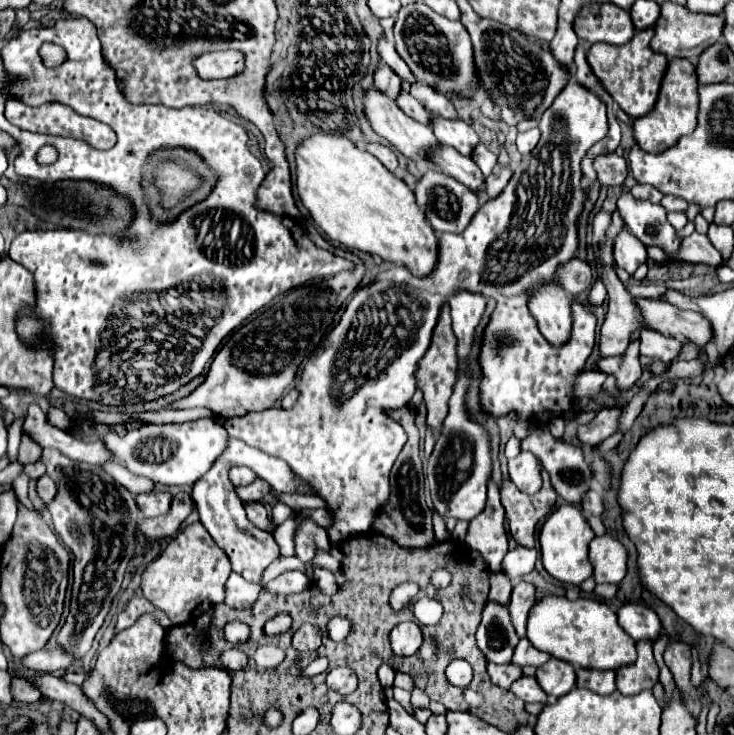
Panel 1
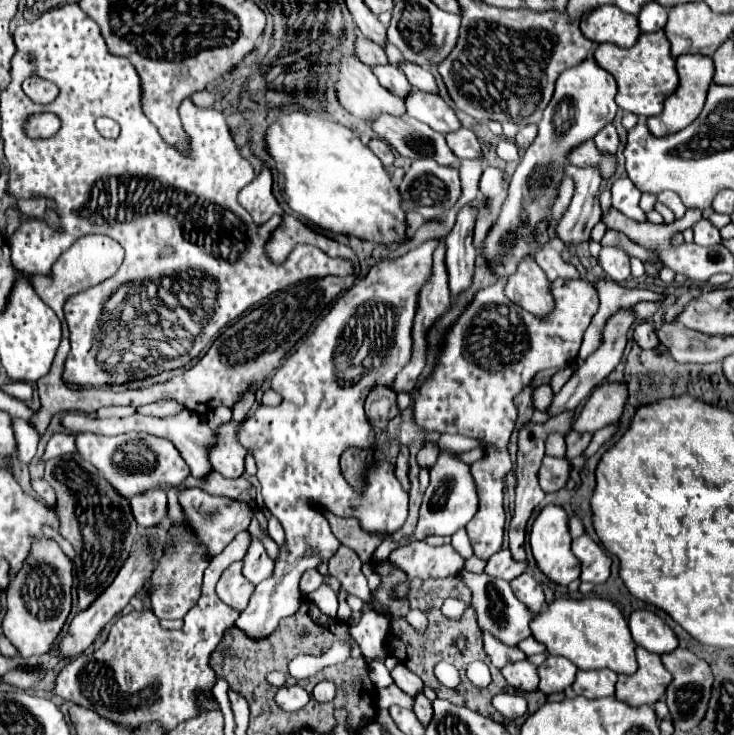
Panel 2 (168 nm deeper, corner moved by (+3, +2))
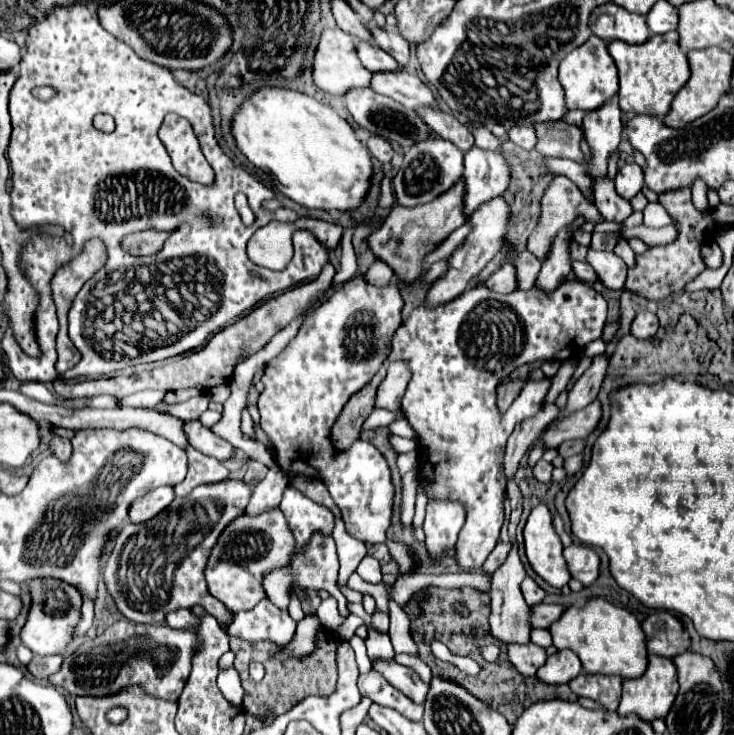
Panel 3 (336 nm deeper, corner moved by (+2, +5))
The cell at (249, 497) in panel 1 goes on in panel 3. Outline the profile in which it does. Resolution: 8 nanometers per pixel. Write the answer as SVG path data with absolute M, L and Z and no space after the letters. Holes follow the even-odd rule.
M187 447L187 457L189 457L189 473L183 479L183 483L177 483L173 487L177 497L185 497L191 493L193 487L203 485L203 483L217 483L227 479L229 471L223 467L223 463L219 463L217 459L211 459L199 451L195 451L193 447Z

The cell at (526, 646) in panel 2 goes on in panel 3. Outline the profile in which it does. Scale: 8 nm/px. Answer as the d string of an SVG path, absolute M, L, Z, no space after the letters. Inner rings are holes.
M535 629L531 633L531 641L535 645L539 645L539 647L549 647L551 645L551 633L549 633L549 629Z

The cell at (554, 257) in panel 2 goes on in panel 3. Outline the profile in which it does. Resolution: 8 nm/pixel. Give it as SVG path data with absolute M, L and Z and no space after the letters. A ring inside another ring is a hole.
M511 251L511 261L515 263L515 269L517 269L517 275L519 275L519 289L531 289L537 275L539 275L539 269L541 269L541 263L527 251Z

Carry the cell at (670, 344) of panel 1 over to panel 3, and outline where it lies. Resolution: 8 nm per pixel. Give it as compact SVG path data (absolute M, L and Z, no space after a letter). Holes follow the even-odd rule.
M649 311L637 313L637 317L631 323L631 333L639 339L653 337L657 333L657 329L659 329L659 319L655 313L649 313Z

